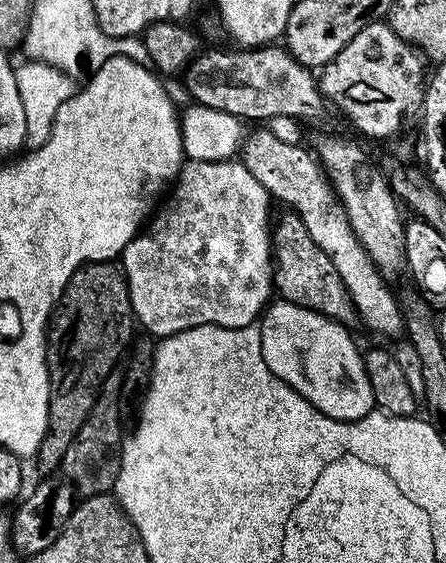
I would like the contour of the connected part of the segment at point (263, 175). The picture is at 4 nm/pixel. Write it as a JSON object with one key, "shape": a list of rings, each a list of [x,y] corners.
{"shape":[[[263,133],[256,139],[250,137],[245,140],[240,161],[248,173],[252,173],[252,177],[264,185],[271,200],[278,202],[279,199],[283,208],[293,211],[300,221],[304,221],[304,229],[308,229],[312,241],[316,241],[316,245],[328,253],[328,261],[336,265],[336,273],[340,273],[356,305],[359,320],[363,324],[366,322],[367,329],[378,335],[401,336],[404,331],[404,311],[390,292],[391,284],[383,279],[365,252],[364,245],[357,239],[322,164],[304,148],[302,145],[286,147],[275,135]]]}

